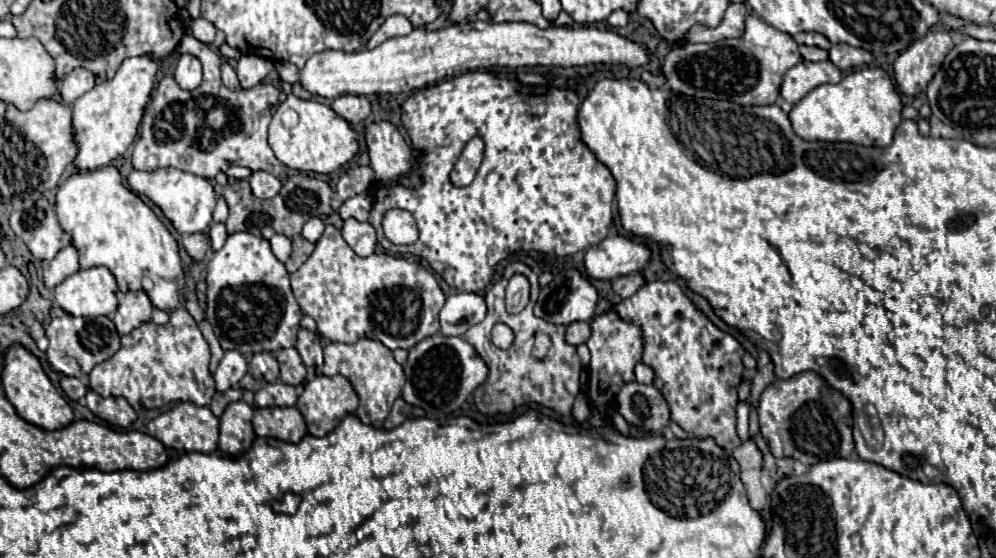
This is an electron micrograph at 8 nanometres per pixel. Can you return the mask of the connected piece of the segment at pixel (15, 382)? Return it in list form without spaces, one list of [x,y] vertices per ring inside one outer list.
[[[13,343],[3,353],[3,369],[1,369],[1,383],[5,389],[7,399],[15,407],[15,411],[29,423],[41,429],[61,429],[73,421],[73,411],[69,403],[61,397],[61,393],[53,387],[49,377],[45,375],[39,359],[23,345]]]

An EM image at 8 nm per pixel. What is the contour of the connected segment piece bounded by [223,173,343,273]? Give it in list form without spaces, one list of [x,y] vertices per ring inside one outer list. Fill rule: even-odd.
[[[305,173],[291,175],[273,199],[255,197],[251,193],[251,187],[249,187],[247,181],[235,181],[233,185],[227,185],[225,191],[223,191],[223,199],[227,201],[227,207],[229,207],[229,219],[225,221],[227,233],[247,231],[247,233],[253,233],[253,235],[263,237],[263,239],[271,239],[275,233],[281,233],[281,235],[285,235],[293,241],[291,263],[285,263],[289,273],[295,273],[313,253],[313,245],[307,239],[301,237],[303,223],[311,217],[321,217],[325,213],[333,213],[343,203],[339,199],[339,195],[329,187],[329,183],[315,179],[315,177],[309,177]]]

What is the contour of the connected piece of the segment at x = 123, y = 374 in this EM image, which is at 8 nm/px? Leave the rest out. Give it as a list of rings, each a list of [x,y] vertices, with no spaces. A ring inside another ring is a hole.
[[[179,307],[170,312],[170,319],[165,325],[145,323],[133,329],[129,335],[121,337],[121,349],[109,359],[93,369],[89,375],[89,387],[101,397],[125,397],[133,409],[155,409],[171,401],[189,401],[197,407],[209,405],[215,393],[215,381],[209,373],[209,345],[201,335],[195,319]]]

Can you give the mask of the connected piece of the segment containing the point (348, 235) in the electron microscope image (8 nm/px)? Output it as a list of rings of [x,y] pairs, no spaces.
[[[345,219],[343,221],[343,227],[341,227],[341,233],[343,233],[343,239],[347,241],[347,245],[361,257],[367,257],[371,253],[375,253],[375,245],[377,245],[377,239],[375,239],[375,229],[373,225],[369,225],[367,221],[361,223],[361,221],[353,221],[351,219]]]

